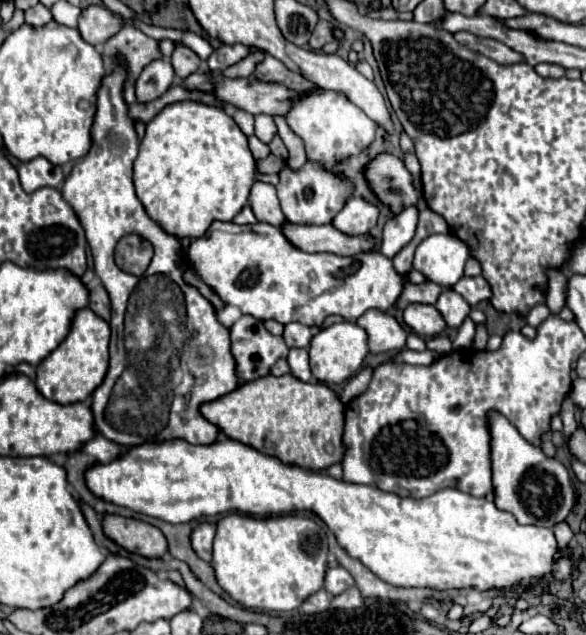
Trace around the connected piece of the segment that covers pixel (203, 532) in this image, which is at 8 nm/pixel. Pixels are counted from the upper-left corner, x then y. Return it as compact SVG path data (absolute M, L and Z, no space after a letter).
M200 523L192 533L192 547L196 555L204 561L212 561L212 539L214 539L216 527L210 523Z

